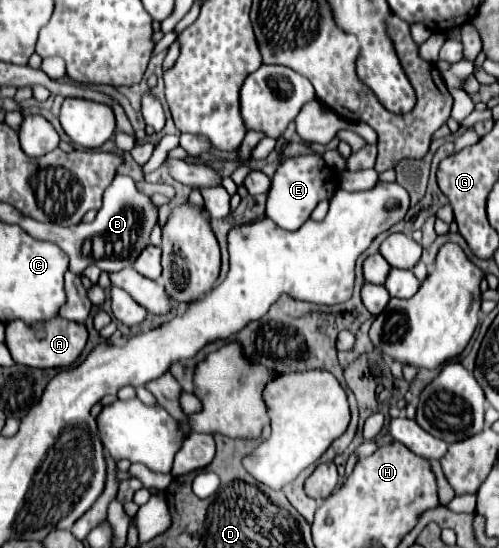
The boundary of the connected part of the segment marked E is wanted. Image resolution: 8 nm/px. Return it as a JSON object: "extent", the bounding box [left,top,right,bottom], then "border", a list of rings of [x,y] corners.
{"extent":[265,155,337,231],"border":[[[301,155],[301,157],[289,157],[285,159],[273,181],[271,189],[267,193],[267,209],[265,215],[281,229],[285,231],[297,231],[311,215],[311,211],[317,207],[321,199],[329,199],[329,191],[325,187],[325,181],[331,181],[331,195],[333,195],[333,183],[337,189],[337,177],[331,173],[331,169],[325,165],[321,155]]]}

